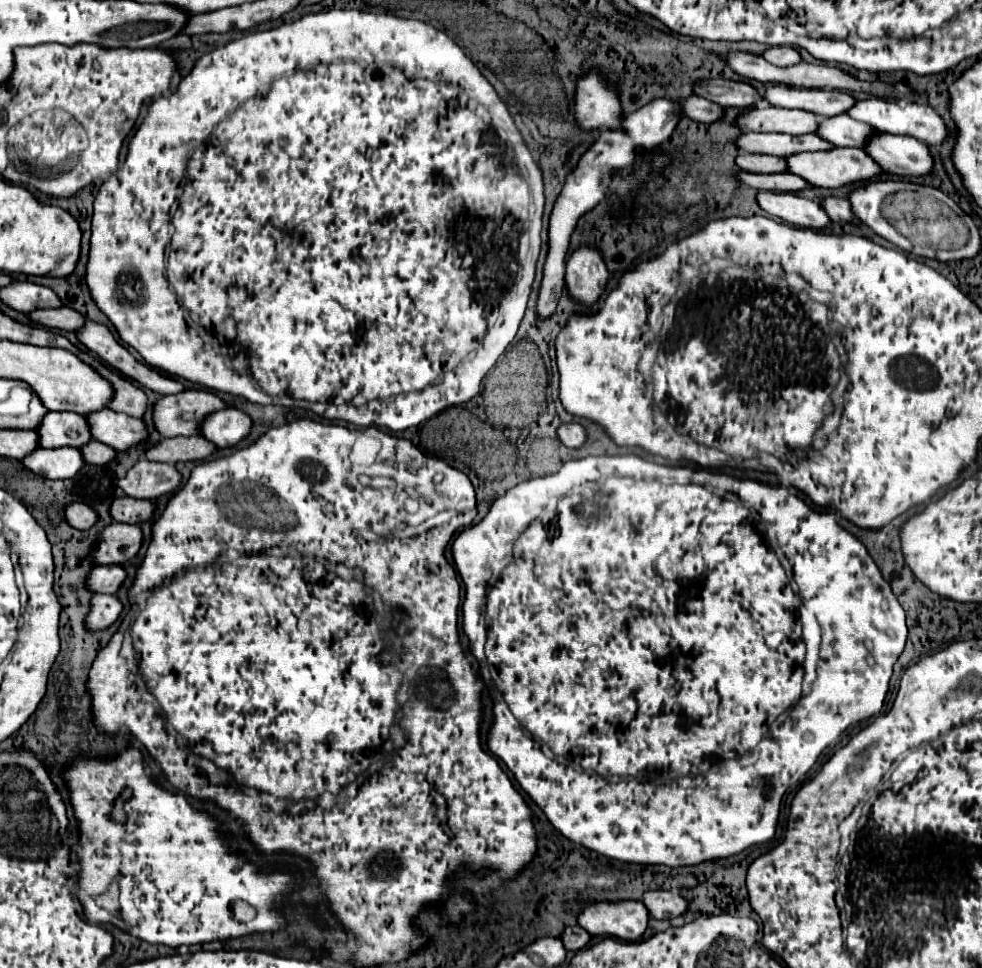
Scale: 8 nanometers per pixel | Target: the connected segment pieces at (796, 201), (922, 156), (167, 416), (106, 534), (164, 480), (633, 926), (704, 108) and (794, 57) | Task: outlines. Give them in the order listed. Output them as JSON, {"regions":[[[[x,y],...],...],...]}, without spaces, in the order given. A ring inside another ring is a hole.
{"regions":[[[[759,191],[757,201],[761,209],[769,215],[779,217],[791,225],[809,227],[815,231],[825,231],[831,225],[829,215],[821,209],[819,203],[803,199],[795,193],[775,193],[775,191]]],[[[877,133],[865,151],[889,173],[899,177],[923,177],[933,171],[933,157],[925,143],[915,137]]],[[[185,389],[177,395],[165,395],[155,403],[153,421],[163,437],[201,435],[201,423],[215,411],[229,405],[211,391]]],[[[113,521],[99,535],[97,547],[93,551],[93,559],[99,565],[125,563],[139,553],[141,543],[143,543],[143,531],[139,525]]],[[[139,461],[131,467],[125,479],[119,481],[121,489],[135,499],[155,499],[175,491],[181,483],[181,473],[171,463]]],[[[641,901],[591,903],[579,915],[579,925],[591,935],[609,935],[621,941],[639,941],[649,923],[649,911]]],[[[689,97],[683,101],[683,113],[687,117],[691,117],[693,121],[711,125],[719,119],[723,119],[723,107],[719,107],[717,103],[709,101],[709,99],[701,99],[701,97]]],[[[771,47],[771,49],[767,49],[767,51],[763,53],[763,57],[765,57],[769,63],[777,65],[777,67],[791,67],[791,65],[801,63],[801,55],[799,55],[799,51],[793,49],[793,47]]]]}

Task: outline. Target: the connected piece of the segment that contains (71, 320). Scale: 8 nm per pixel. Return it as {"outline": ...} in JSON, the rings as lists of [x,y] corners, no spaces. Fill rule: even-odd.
{"outline":[[[59,307],[59,309],[37,309],[31,313],[31,319],[35,323],[41,323],[45,327],[53,329],[65,329],[65,331],[77,331],[81,325],[85,325],[85,317],[71,309],[71,307]]]}

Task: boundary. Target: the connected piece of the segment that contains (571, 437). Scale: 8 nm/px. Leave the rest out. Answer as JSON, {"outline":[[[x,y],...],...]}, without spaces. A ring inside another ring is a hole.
{"outline":[[[561,423],[561,427],[557,429],[557,435],[563,445],[573,449],[579,449],[587,441],[587,431],[581,423]]]}

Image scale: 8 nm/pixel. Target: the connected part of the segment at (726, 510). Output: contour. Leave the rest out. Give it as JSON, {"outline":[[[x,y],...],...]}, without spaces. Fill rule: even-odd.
{"outline":[[[634,454],[571,459],[563,463],[563,467],[553,475],[527,479],[511,487],[505,495],[493,501],[489,513],[477,525],[469,525],[457,535],[457,539],[451,545],[451,555],[457,573],[465,583],[463,631],[469,639],[469,651],[477,661],[487,659],[487,665],[493,671],[493,683],[499,689],[498,691],[494,685],[491,687],[493,723],[487,733],[489,751],[507,765],[521,789],[537,803],[537,807],[545,813],[549,823],[563,837],[591,851],[597,851],[603,857],[617,859],[623,863],[687,867],[699,865],[703,861],[731,857],[747,847],[772,840],[777,829],[779,807],[787,789],[806,779],[813,767],[817,766],[817,760],[823,750],[836,744],[841,733],[851,723],[881,713],[893,665],[897,663],[907,641],[906,613],[901,609],[897,597],[893,595],[889,583],[883,579],[879,567],[869,557],[865,545],[847,529],[843,529],[833,513],[813,511],[803,503],[803,499],[789,493],[785,485],[769,485],[757,479],[739,479],[735,475],[715,473],[699,467],[654,464]],[[707,485],[715,491],[731,491],[739,497],[739,501],[725,499],[713,493]],[[761,519],[767,519],[777,531],[779,545],[789,563],[793,565],[793,579],[799,585],[799,595],[793,593],[787,579],[787,571],[781,565],[775,551],[771,549],[765,531],[761,529]],[[801,601],[815,613],[823,633],[817,681],[813,683],[811,695],[807,697],[801,697],[801,683],[805,675],[805,639],[803,625],[799,619]],[[541,743],[551,749],[551,755],[545,755],[541,751]],[[665,777],[669,777],[669,793],[657,793],[661,785],[655,783]]]}

